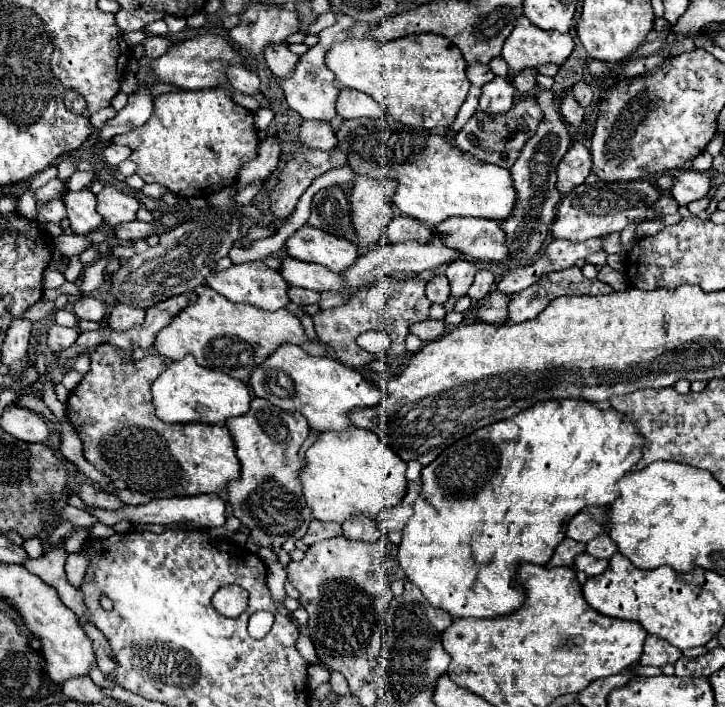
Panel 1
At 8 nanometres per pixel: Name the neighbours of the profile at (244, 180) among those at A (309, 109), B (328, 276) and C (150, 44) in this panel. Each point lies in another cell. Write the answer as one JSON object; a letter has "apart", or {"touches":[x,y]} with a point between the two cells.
{"A":"apart","B":"apart","C":"apart"}

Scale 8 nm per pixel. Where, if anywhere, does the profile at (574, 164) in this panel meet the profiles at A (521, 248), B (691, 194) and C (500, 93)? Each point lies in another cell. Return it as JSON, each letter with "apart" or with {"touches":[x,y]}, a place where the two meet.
{"A":{"touches":[556,172]},"B":"apart","C":"apart"}

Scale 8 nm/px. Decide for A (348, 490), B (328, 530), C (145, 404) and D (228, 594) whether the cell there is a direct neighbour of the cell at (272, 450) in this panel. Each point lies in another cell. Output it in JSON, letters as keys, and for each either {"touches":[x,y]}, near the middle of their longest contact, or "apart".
{"A":{"touches":[302,492]},"B":{"touches":[307,530]},"C":{"touches":[235,454]},"D":"apart"}

